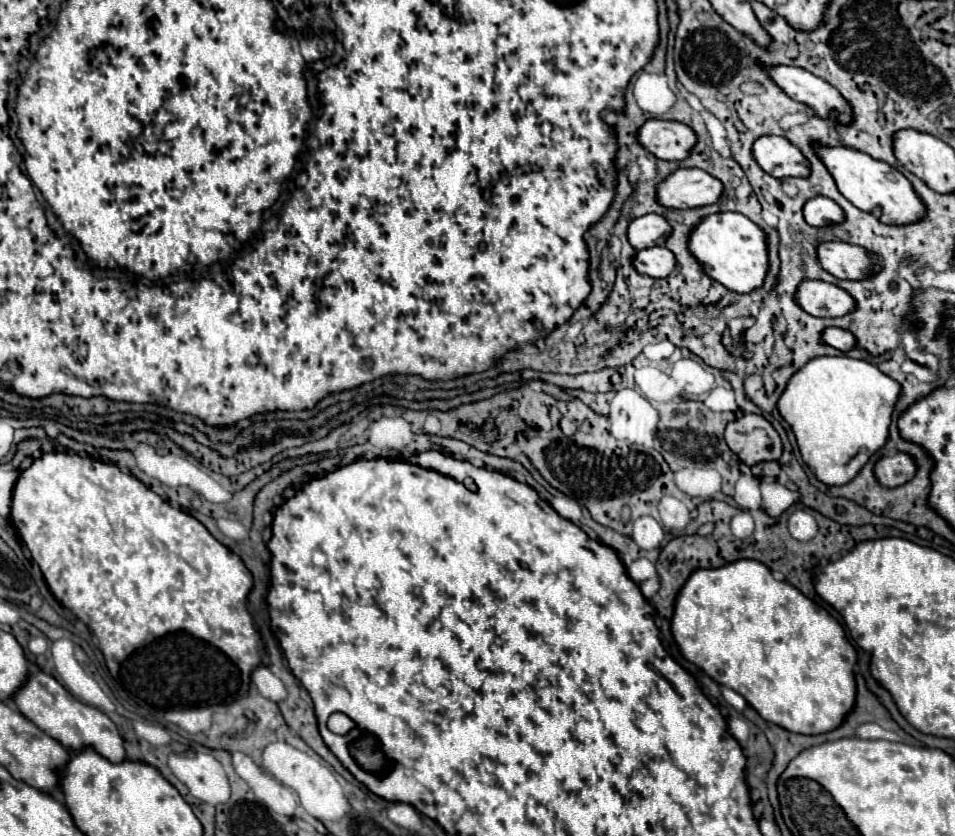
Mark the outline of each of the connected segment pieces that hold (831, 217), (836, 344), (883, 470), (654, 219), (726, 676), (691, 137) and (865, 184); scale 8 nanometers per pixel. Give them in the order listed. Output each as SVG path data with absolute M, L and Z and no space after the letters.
M814 196L808 200L802 208L802 214L810 226L828 226L844 220L840 206L826 196Z
M826 328L822 332L822 340L824 344L842 352L848 352L850 348L856 346L856 338L848 330L842 330L842 328Z
M896 452L894 456L884 456L874 466L874 476L884 486L900 486L914 476L914 460L908 454Z
M646 214L634 218L628 226L628 242L636 250L650 248L650 246L664 246L668 234L670 234L670 226L658 214Z
M734 560L732 564L724 564L724 568L700 568L700 572L692 572L688 578L688 584L680 588L680 596L676 596L676 612L672 616L672 636L678 644L678 650L682 656L696 666L700 666L712 680L716 680L722 686L732 688L740 696L746 698L746 702L768 722L778 724L790 732L798 734L822 734L838 728L842 724L842 718L846 712L854 706L854 696L856 696L856 684L854 684L854 674L852 668L856 664L856 650L846 638L846 632L842 626L820 606L816 606L812 600L808 600L798 588L794 588L788 582L780 582L772 576L772 572L760 564L758 560Z
M656 118L646 120L636 136L640 146L660 160L684 160L696 144L696 134L686 124Z
M816 144L816 156L832 174L840 194L864 212L872 212L876 206L882 208L880 220L884 224L908 224L924 216L924 206L918 194L912 190L912 184L904 178L904 174L898 168L892 168L882 160L872 160L872 156L848 146Z

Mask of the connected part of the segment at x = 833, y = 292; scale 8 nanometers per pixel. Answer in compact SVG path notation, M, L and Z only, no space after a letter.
M804 278L794 296L796 304L804 308L804 312L812 316L844 316L854 310L854 300L838 286L820 282L820 280L808 280Z

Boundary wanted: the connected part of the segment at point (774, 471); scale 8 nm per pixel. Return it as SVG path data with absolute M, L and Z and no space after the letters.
M760 462L756 466L752 466L752 474L762 478L762 476L778 476L780 472L780 464L778 462Z

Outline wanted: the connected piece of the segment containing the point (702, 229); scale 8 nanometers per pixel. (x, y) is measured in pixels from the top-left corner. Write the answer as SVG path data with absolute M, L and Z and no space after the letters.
M716 212L704 216L688 236L688 252L698 260L706 276L740 294L760 288L768 270L764 232L738 212Z

